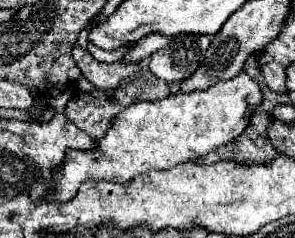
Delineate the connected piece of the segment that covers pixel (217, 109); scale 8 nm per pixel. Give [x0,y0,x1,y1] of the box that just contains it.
[37,71,261,203]

